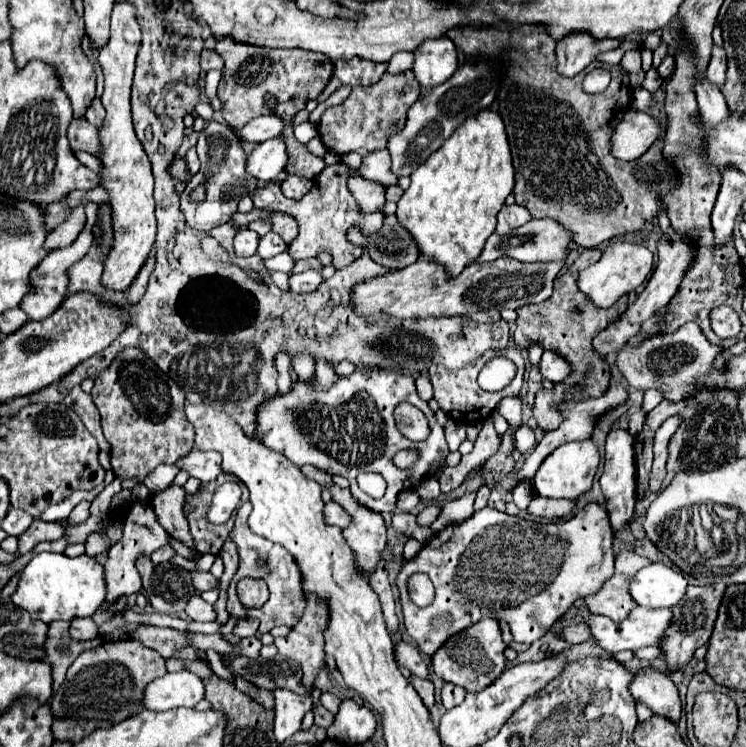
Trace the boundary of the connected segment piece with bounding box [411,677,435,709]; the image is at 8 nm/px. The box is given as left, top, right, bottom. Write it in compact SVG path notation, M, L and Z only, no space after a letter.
M411 677L411 685L413 689L419 693L419 697L423 699L425 707L431 709L435 699L433 699L433 683L429 679L419 679L419 677Z

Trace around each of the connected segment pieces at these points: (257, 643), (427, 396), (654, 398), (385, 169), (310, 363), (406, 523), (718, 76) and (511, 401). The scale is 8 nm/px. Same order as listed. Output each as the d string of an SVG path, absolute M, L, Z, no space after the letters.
M245 637L245 639L239 641L239 645L243 647L241 655L245 655L245 657L257 657L259 651L261 651L261 647L263 647L261 639L257 639L257 637Z
M423 373L417 377L417 391L419 391L419 397L423 401L431 401L433 399L433 387L431 387L431 381L429 381L429 375Z
M647 389L645 391L645 399L643 399L643 411L651 411L653 407L657 407L661 401L663 401L665 397L663 397L663 393L661 391L657 391L657 389Z
M387 149L365 155L363 163L359 167L359 175L365 179L371 179L371 181L377 181L385 187L397 185L397 181L399 181L397 175L391 175L391 153Z
M295 355L295 359L293 359L293 369L295 369L299 381L309 383L309 381L313 381L315 361L313 361L313 357L309 357L309 355Z
M394 512L391 525L397 533L421 543L426 543L435 534L430 527L421 527L416 521L416 515L411 512Z
M713 47L713 57L711 57L711 63L707 69L707 79L711 83L715 83L715 87L723 87L725 71L727 71L727 55L723 49Z
M505 397L497 405L496 410L507 419L513 427L513 432L521 426L521 400L519 397Z

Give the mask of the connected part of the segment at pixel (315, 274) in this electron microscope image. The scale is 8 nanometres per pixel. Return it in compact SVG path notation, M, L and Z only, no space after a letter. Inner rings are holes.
M307 269L305 273L291 275L291 279L289 279L291 291L295 291L295 293L309 293L309 291L315 291L321 281L323 281L323 277L321 277L321 273L319 273L317 269Z

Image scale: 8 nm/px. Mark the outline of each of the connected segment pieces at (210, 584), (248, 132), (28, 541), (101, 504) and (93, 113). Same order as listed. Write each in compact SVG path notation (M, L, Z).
M193 571L193 585L199 593L203 591L211 591L219 585L219 581L211 575L211 573L199 573L199 571Z
M263 115L247 123L243 129L235 131L235 135L247 143L263 143L267 139L277 137L285 127L285 121L279 115Z
M35 519L31 527L19 537L19 553L29 553L41 541L55 541L65 535L65 527L61 523L49 523L43 519Z
M115 477L113 479L113 483L109 483L101 493L99 493L99 497L96 497L90 506L90 515L107 515L109 513L111 497L115 495L115 493L119 493L121 491L121 479L119 477Z
M95 99L95 101L91 103L91 107L87 109L85 119L87 119L89 123L95 123L95 127L103 125L103 119L105 119L105 107L103 107L101 99Z

